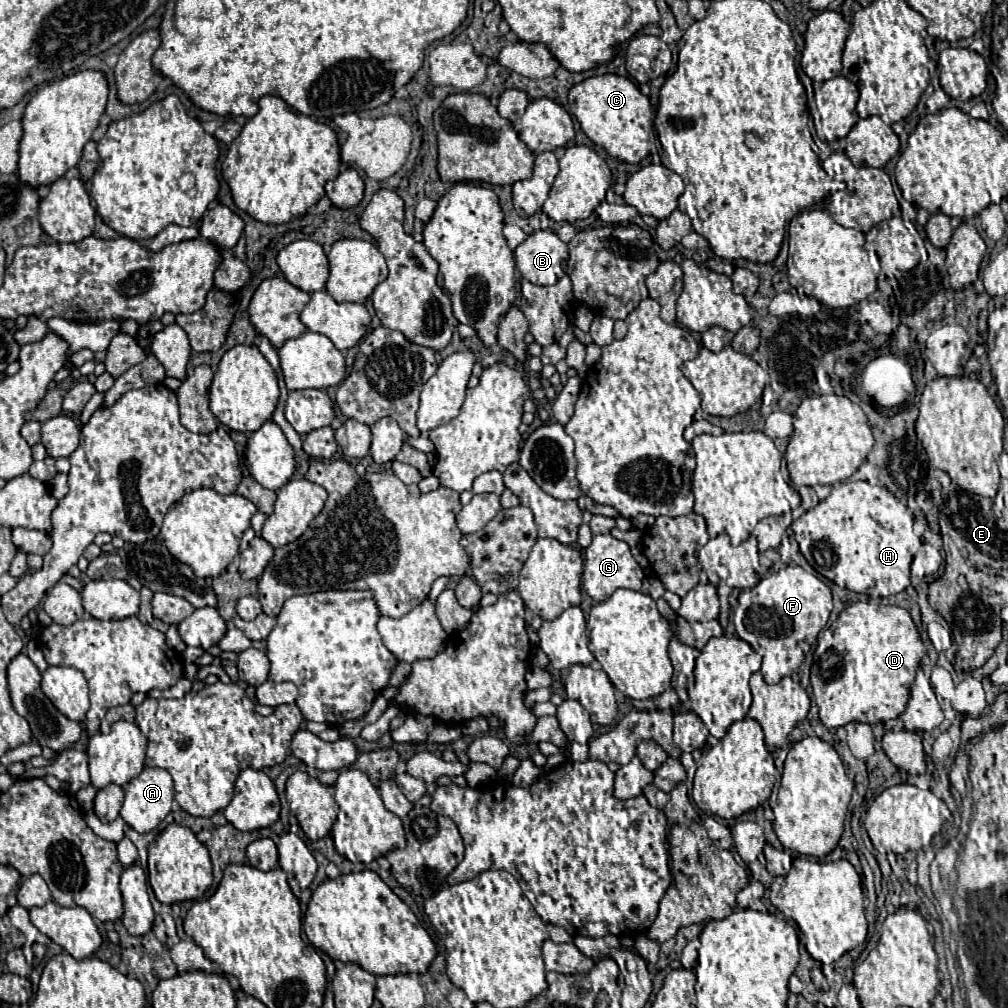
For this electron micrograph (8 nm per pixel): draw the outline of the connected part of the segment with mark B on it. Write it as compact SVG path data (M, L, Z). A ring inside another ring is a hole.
M537 230L527 236L513 252L521 276L533 284L555 284L565 276L569 250L567 244L551 230Z

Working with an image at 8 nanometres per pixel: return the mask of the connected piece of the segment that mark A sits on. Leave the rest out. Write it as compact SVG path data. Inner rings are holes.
M143 768L143 772L123 786L125 802L121 818L137 832L151 832L173 806L173 780L161 768Z

